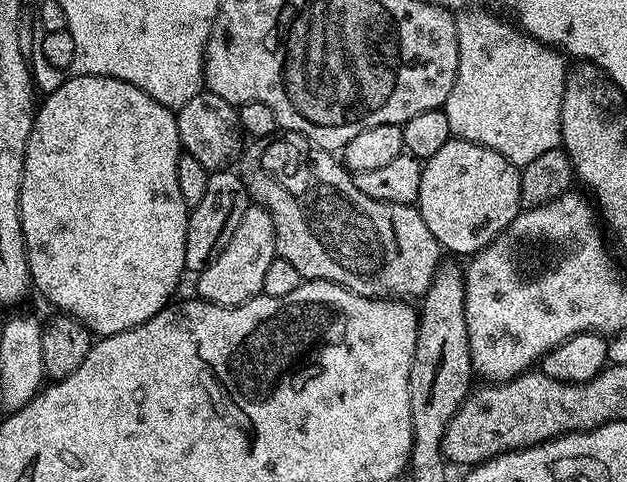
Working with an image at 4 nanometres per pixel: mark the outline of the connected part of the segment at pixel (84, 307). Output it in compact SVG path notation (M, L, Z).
M75 74L74 79L67 78L55 91L49 92L45 96L46 99L41 100L40 106L36 111L36 118L32 125L32 133L26 142L26 160L24 161L24 177L22 178L22 192L20 193L20 221L22 222L22 232L24 233L24 241L26 242L26 256L28 257L28 265L30 266L30 277L36 291L39 291L48 302L54 306L59 312L76 317L82 324L89 329L95 336L115 335L116 333L124 333L128 329L132 329L136 325L140 325L144 321L148 321L156 313L160 313L175 298L174 290L178 287L182 275L186 271L186 262L184 261L184 245L186 244L186 221L188 218L188 208L184 197L180 197L180 185L176 181L176 165L178 164L178 156L180 154L180 144L177 133L177 114L169 111L164 105L160 105L152 97L148 97L148 93L144 93L136 85L132 85L128 81L120 81L112 77L104 77L103 75L80 75Z

